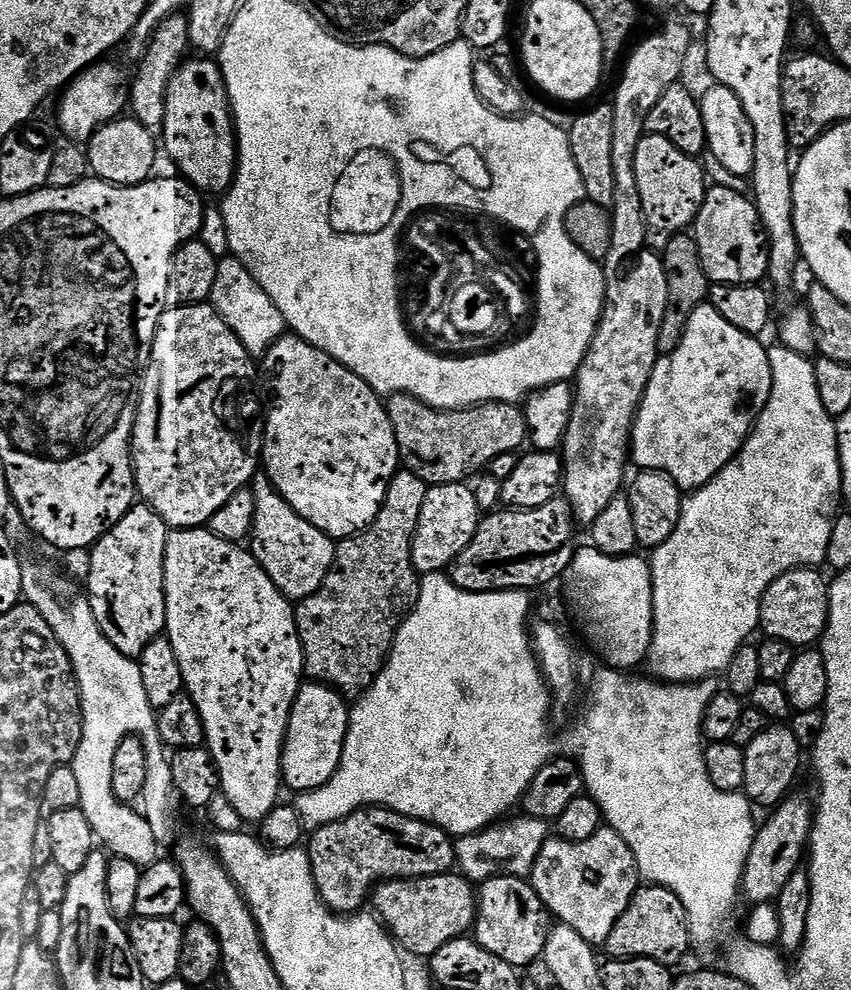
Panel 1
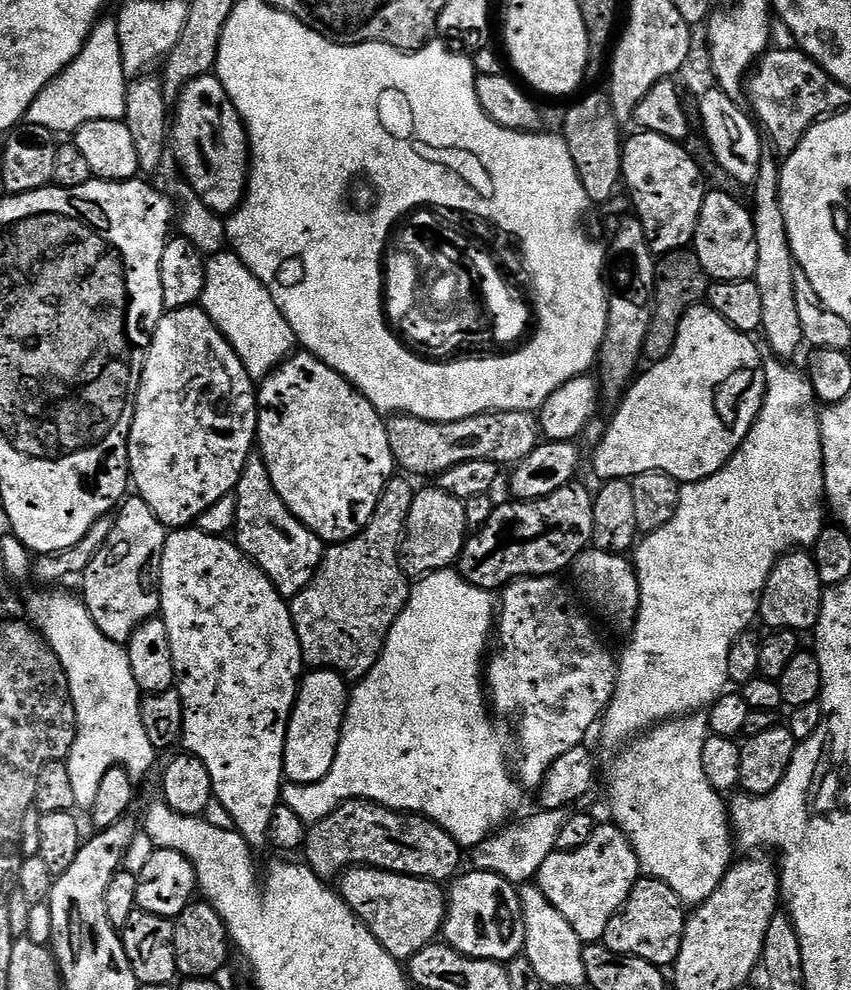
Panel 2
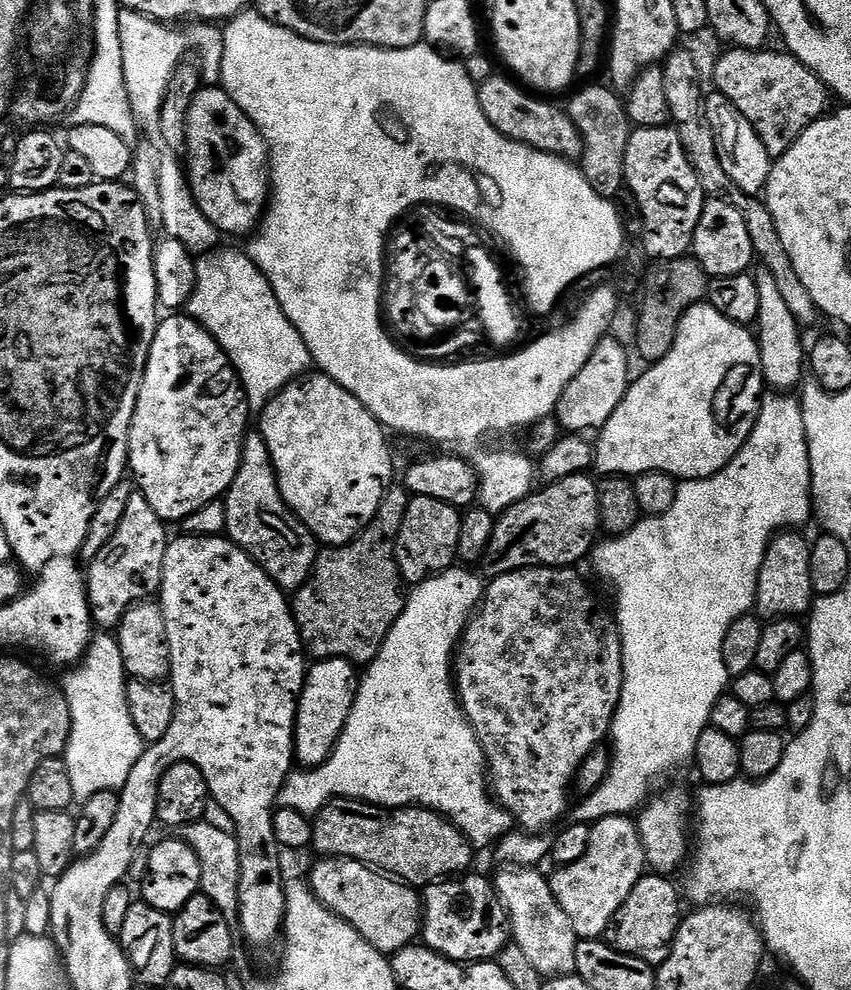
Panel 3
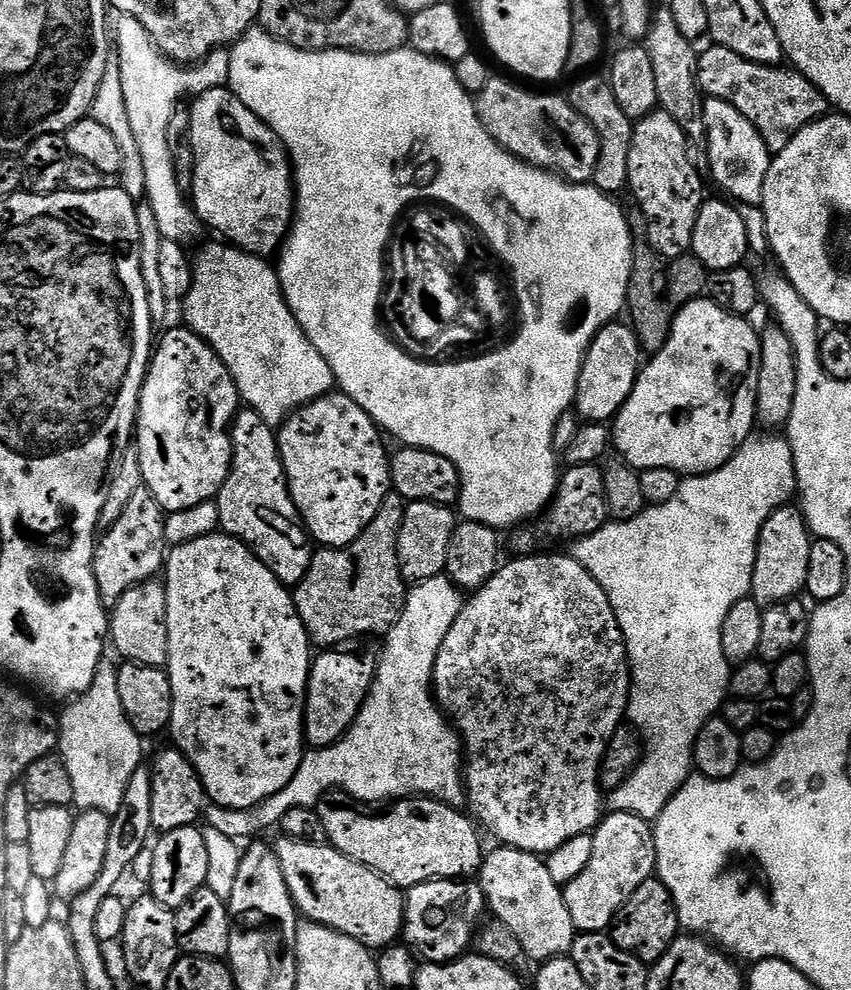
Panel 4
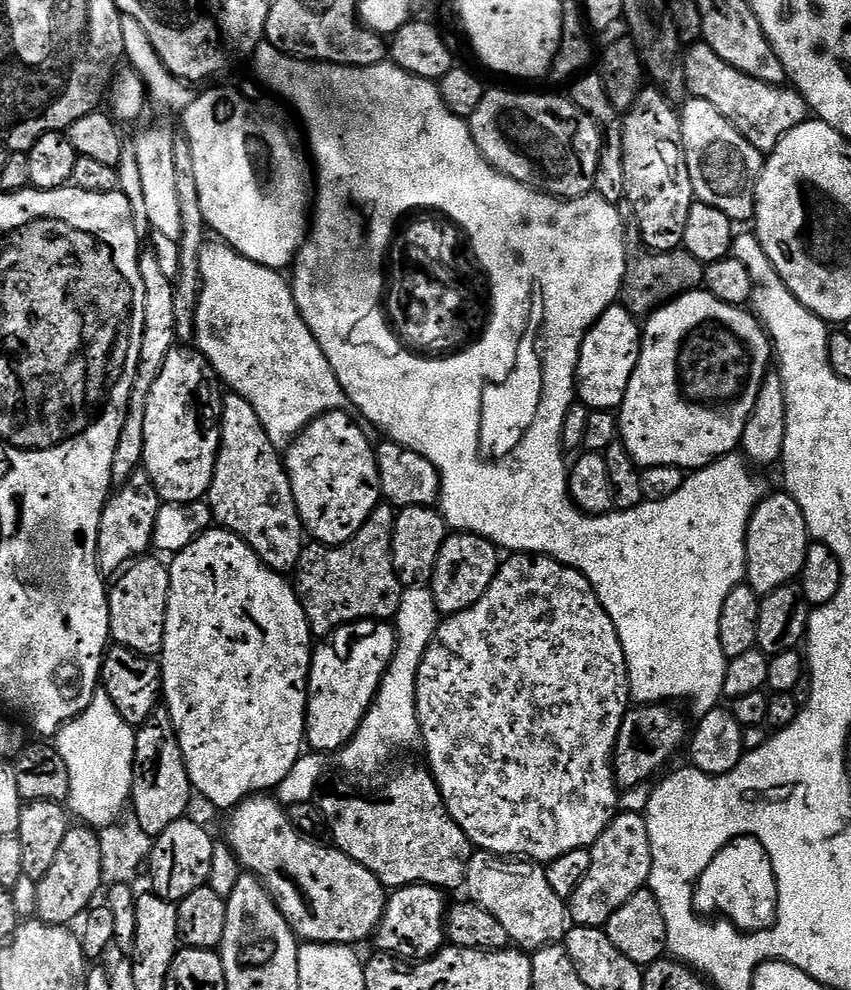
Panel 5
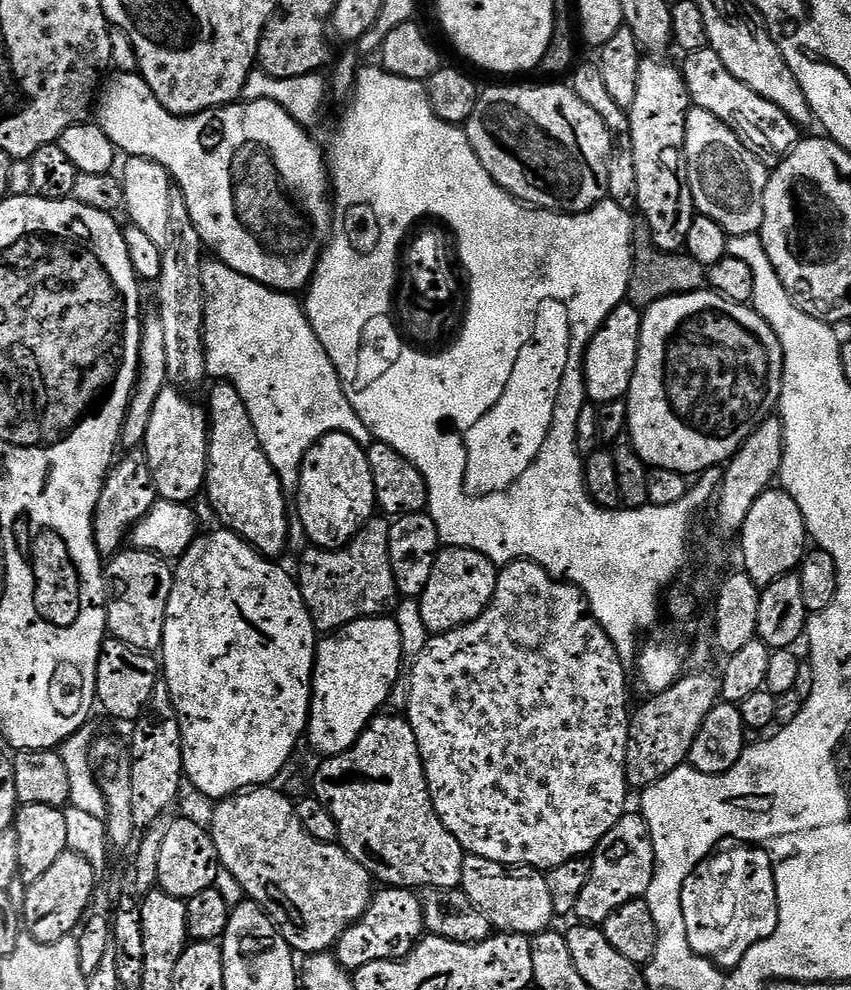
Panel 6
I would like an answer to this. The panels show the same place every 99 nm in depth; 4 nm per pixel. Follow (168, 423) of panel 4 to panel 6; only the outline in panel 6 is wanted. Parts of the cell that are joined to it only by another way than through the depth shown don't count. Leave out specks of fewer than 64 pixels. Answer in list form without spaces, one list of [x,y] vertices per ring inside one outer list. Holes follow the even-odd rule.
[[[169,386],[158,394],[158,402],[154,402],[154,414],[150,414],[150,430],[146,430],[146,438],[142,451],[148,458],[148,465],[154,478],[157,497],[170,502],[183,504],[195,501],[195,496],[201,495],[208,479],[208,414],[200,408],[185,393]]]

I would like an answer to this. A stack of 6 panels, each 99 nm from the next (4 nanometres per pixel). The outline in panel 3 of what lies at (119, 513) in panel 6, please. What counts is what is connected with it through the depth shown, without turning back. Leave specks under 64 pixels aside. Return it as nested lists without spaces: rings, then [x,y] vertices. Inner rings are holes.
[[[133,491],[114,538],[102,546],[102,554],[98,554],[98,558],[90,561],[86,568],[88,606],[92,610],[93,621],[104,627],[101,629],[115,629],[126,610],[151,601],[159,593],[170,539],[170,533],[164,528],[167,528],[166,521],[154,514],[154,506],[146,502],[141,492]]]

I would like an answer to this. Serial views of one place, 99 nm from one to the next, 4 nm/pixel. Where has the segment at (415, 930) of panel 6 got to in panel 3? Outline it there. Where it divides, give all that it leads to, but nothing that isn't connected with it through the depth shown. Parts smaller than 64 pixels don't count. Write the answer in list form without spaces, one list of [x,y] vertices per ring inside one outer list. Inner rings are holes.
[[[464,874],[459,878],[445,878],[433,882],[422,892],[422,944],[447,960],[455,960],[457,964],[479,964],[492,962],[499,957],[500,951],[510,943],[510,921],[508,909],[496,895],[496,885],[484,876]]]

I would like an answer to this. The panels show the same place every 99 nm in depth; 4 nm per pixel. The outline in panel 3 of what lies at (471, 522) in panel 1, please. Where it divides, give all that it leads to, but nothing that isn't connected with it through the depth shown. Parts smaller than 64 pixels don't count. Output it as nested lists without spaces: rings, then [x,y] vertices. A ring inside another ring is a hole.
[[[412,496],[409,499],[406,518],[402,518],[402,530],[398,530],[396,539],[396,561],[401,580],[415,586],[457,563],[461,515],[461,509],[446,502],[438,502],[438,498]]]

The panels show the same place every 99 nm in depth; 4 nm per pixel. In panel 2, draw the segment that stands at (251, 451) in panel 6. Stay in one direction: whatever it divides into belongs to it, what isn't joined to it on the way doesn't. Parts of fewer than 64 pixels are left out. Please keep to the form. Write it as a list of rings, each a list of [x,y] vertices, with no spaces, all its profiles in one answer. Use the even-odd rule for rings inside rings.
[[[249,459],[236,483],[234,493],[238,502],[234,543],[245,556],[264,571],[281,596],[291,598],[299,594],[316,576],[324,560],[325,541],[314,535],[307,526],[282,502],[264,461]]]

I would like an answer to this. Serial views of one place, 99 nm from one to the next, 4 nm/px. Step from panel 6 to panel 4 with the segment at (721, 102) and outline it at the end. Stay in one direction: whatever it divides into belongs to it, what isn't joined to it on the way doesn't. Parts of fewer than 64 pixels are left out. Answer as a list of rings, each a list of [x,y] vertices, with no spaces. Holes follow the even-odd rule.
[[[711,47],[705,52],[703,49],[696,62],[696,80],[701,93],[713,100],[732,104],[734,110],[738,110],[738,114],[742,114],[742,118],[749,120],[758,130],[769,153],[786,150],[797,132],[829,115],[828,99],[801,72],[788,66],[755,64],[729,48]]]

